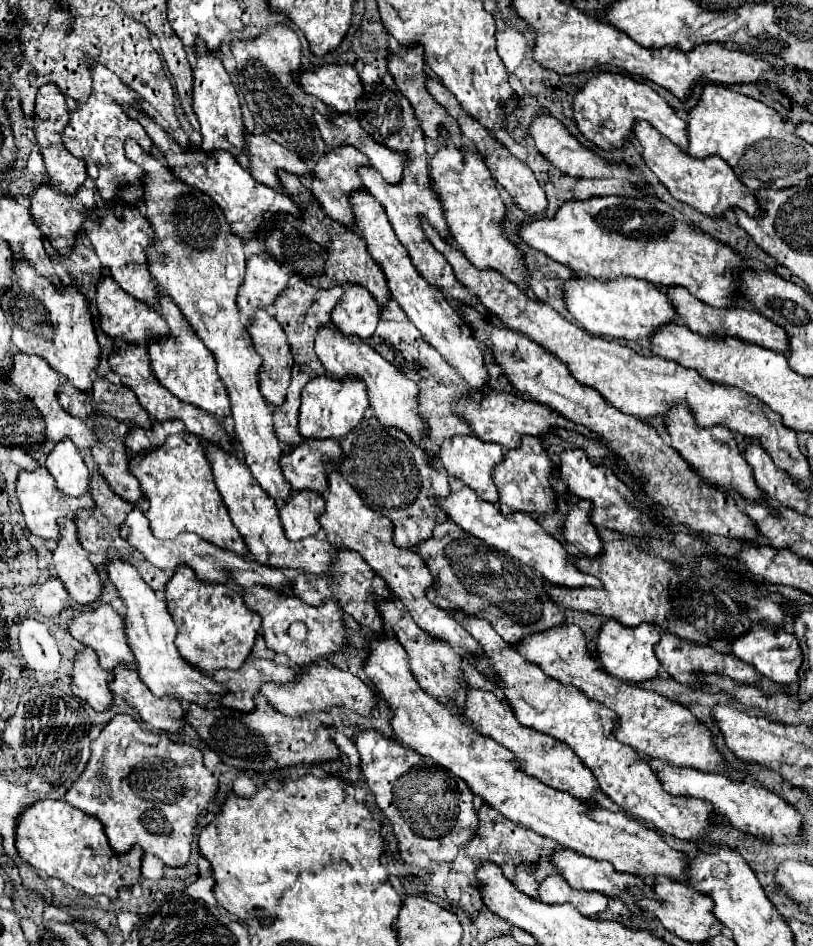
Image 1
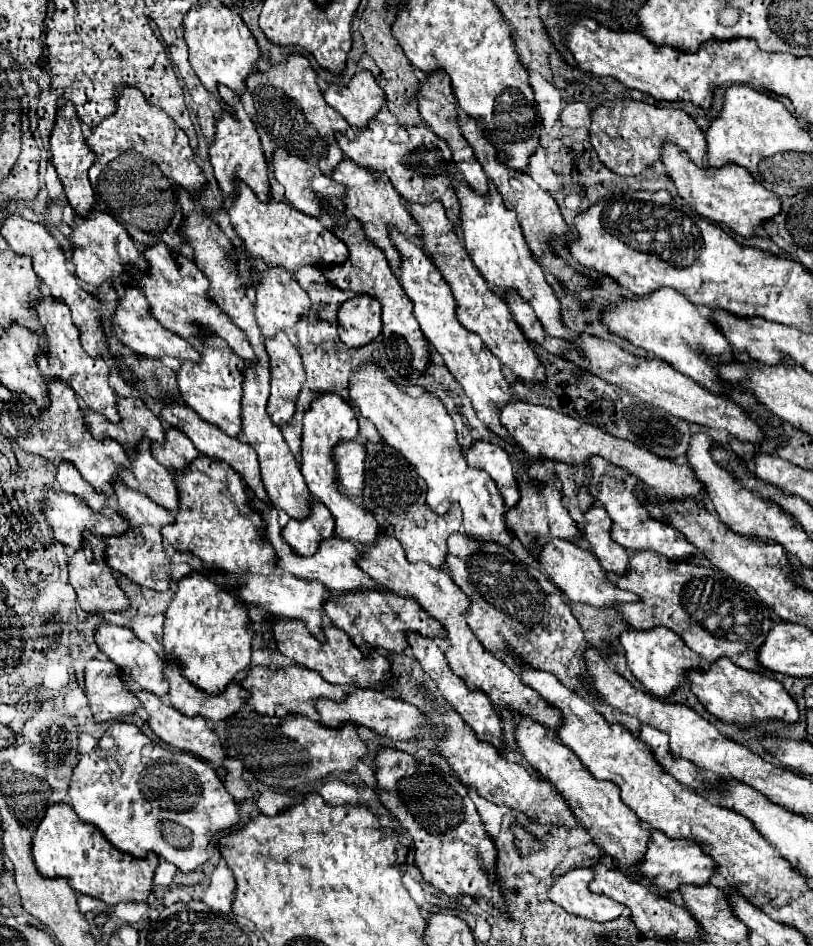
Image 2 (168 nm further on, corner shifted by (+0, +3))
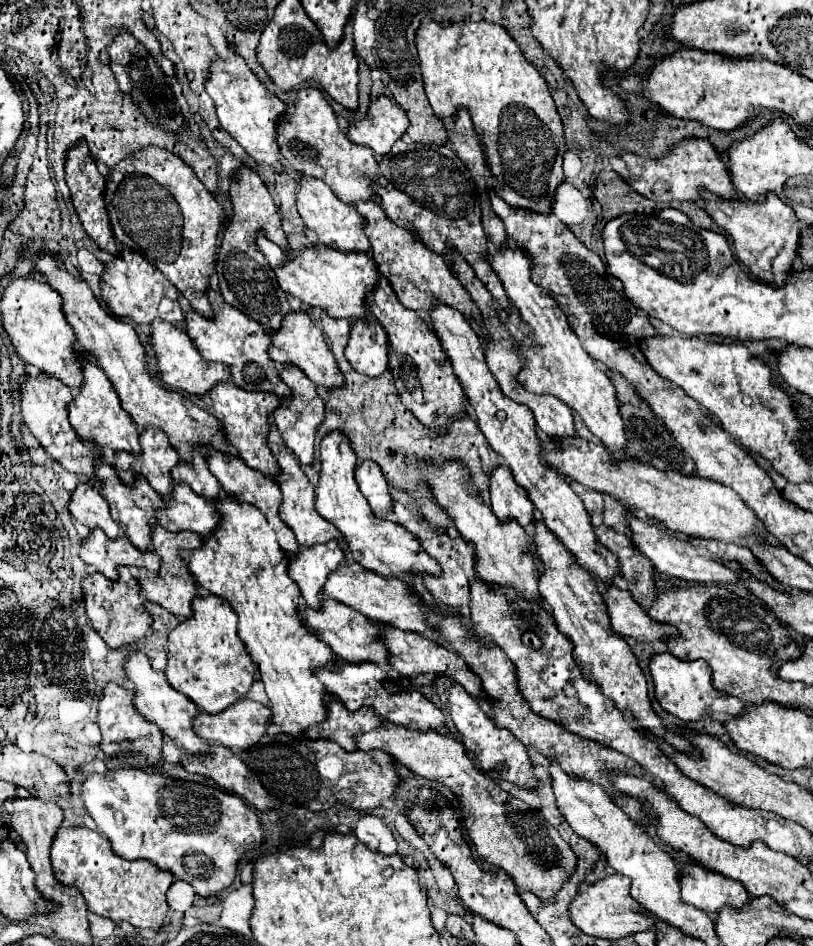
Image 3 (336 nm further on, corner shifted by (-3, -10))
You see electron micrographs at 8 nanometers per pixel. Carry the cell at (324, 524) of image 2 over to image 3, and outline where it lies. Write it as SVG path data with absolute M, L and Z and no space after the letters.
M331 540L327 544L319 544L315 548L303 548L299 556L293 556L289 560L289 576L299 584L301 594L309 608L319 610L323 604L321 592L325 586L325 580L331 572L339 568L343 560L343 550L337 540Z

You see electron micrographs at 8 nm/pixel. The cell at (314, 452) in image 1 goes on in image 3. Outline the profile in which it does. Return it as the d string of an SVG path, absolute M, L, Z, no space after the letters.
M365 460L361 466L357 466L355 478L357 478L359 490L371 504L373 514L379 518L387 518L393 512L393 498L391 498L387 480L381 474L379 464L373 460Z

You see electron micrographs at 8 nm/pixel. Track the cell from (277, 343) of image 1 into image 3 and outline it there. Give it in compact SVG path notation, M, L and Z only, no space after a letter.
M285 366L281 370L281 378L291 388L293 396L287 398L287 404L281 404L281 408L275 412L275 426L279 428L279 432L285 440L285 446L289 450L293 450L293 454L297 456L297 460L301 464L309 466L309 464L313 464L313 454L315 454L315 448L313 448L315 434L325 418L325 404L321 402L321 398L317 394L317 386L311 380L307 380L307 376L303 376L303 372L299 372L299 368Z

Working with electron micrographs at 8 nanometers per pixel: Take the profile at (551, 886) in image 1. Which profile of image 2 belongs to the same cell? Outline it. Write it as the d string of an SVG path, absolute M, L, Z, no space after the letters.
M590 867L566 871L552 883L552 887L548 889L548 897L572 915L588 917L592 921L612 921L620 917L624 909L620 903L588 889L592 875L594 871Z

